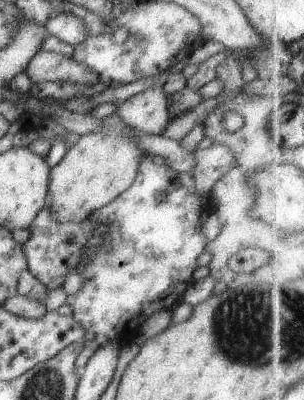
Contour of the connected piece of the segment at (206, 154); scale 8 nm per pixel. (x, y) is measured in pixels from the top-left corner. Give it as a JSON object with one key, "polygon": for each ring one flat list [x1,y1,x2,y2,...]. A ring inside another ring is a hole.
{"polygon":[[215,144,205,149,197,148,193,153,196,166,192,175,198,184,196,190,201,195,210,191,230,168,236,166,236,156,232,154,229,146]]}

